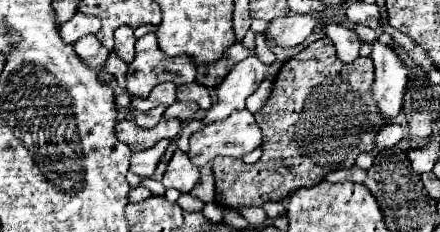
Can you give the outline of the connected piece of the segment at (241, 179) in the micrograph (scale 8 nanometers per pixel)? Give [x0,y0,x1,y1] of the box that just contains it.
[215,37,387,209]

